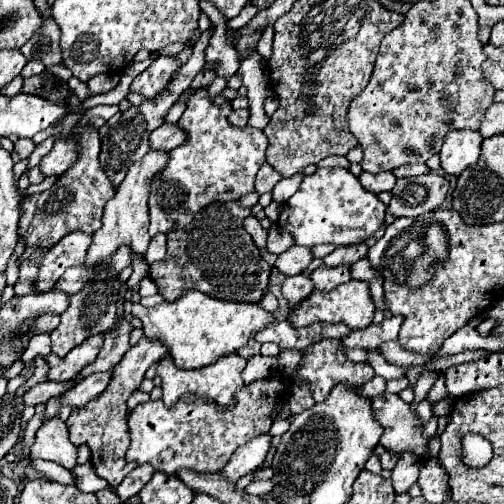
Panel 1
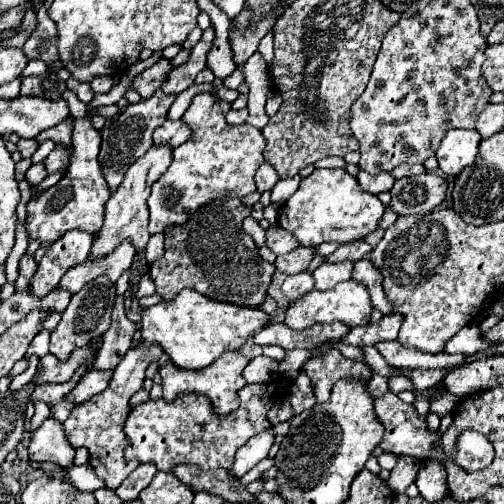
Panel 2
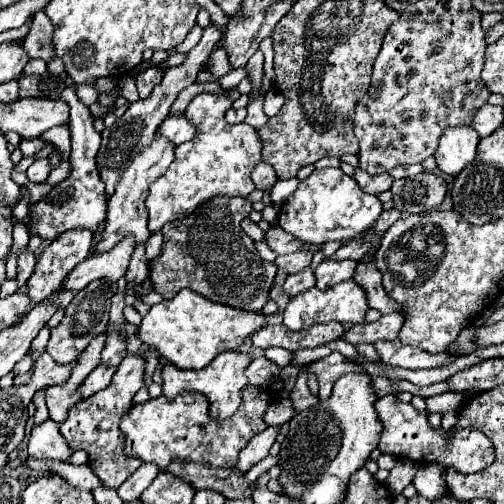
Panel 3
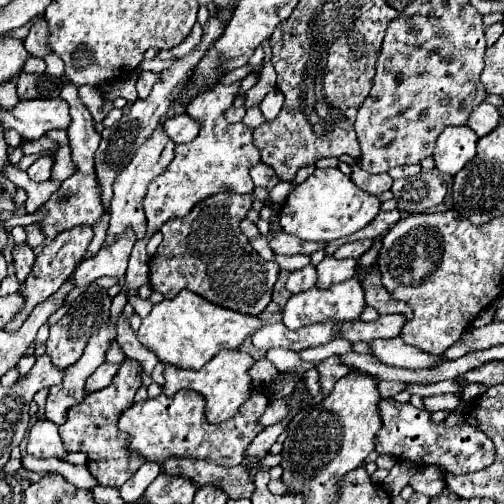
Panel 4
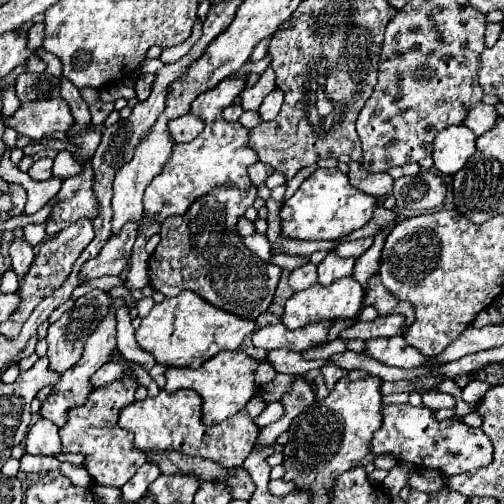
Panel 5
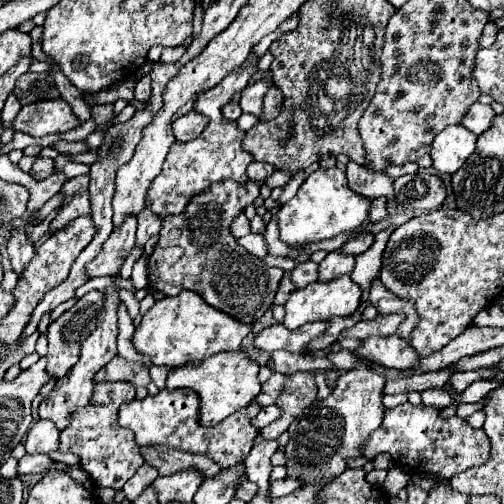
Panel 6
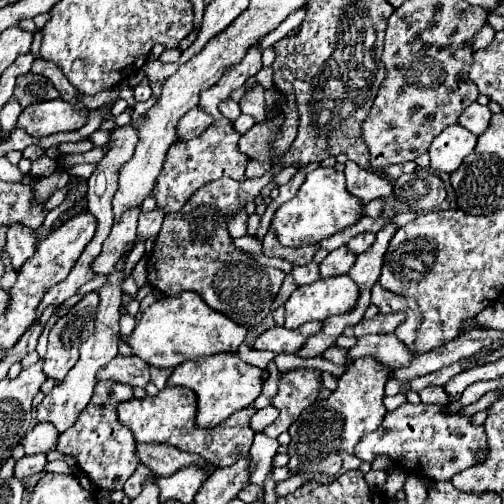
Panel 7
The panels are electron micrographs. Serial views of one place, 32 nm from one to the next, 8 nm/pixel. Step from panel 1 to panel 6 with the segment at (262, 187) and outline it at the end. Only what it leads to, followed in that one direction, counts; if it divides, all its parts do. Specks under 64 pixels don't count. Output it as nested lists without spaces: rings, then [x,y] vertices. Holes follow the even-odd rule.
[[[252,162],[248,166],[248,170],[246,170],[246,174],[248,174],[250,180],[264,180],[272,172],[274,172],[274,166],[272,164],[264,164],[264,162]]]

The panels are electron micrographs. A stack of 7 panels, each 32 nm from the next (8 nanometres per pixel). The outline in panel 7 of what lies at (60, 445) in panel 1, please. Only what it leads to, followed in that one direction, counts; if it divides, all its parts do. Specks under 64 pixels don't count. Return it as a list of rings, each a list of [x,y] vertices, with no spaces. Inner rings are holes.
[[[36,424],[24,438],[22,438],[22,446],[26,454],[38,454],[38,452],[50,452],[56,448],[56,440],[58,440],[58,432],[56,428],[52,428],[52,424]]]

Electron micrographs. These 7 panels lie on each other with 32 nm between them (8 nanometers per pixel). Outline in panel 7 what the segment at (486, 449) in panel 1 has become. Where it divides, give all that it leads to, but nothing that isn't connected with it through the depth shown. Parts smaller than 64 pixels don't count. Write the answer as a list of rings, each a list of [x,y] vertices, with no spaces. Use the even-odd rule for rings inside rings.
[[[404,402],[394,412],[388,412],[384,422],[370,434],[366,434],[360,444],[356,444],[354,454],[362,462],[374,462],[378,456],[388,456],[396,466],[408,472],[424,472],[432,480],[452,480],[454,474],[476,464],[474,452],[486,448],[484,426],[474,426],[470,416],[450,414],[448,406],[438,404],[410,404]]]

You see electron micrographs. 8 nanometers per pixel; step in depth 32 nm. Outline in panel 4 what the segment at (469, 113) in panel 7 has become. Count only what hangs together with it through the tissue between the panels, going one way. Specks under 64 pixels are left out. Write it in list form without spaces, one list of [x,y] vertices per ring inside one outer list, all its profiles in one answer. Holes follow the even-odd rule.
[[[482,102],[482,104],[478,104],[478,106],[472,110],[466,126],[472,128],[478,136],[484,136],[484,134],[492,132],[492,130],[498,126],[498,122],[500,122],[498,108]]]

